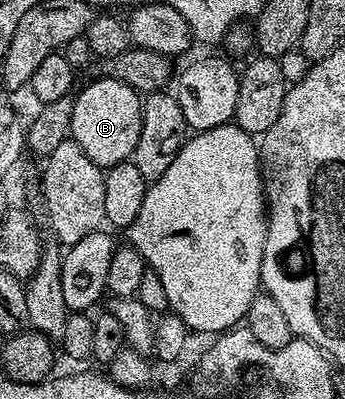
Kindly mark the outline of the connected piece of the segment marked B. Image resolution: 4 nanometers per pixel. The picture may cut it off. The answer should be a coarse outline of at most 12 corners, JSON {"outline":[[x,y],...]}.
{"outline":[[104,75],[74,94],[69,137],[93,163],[134,158],[143,102]]}

